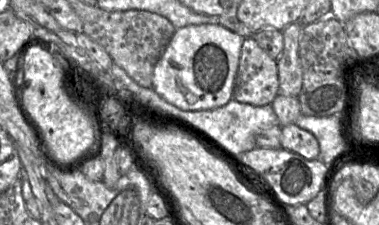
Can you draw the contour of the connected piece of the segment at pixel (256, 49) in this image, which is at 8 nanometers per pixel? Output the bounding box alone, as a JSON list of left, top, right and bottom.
[232,37,278,106]

